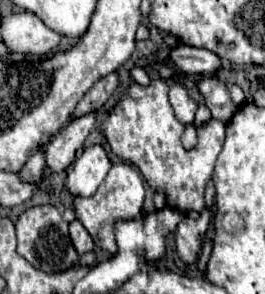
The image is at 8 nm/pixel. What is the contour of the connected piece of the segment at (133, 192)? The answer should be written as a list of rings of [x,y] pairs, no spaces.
[[[119,162],[111,166],[107,178],[101,182],[101,186],[93,196],[89,198],[75,196],[75,216],[91,234],[95,246],[105,254],[113,254],[117,252],[117,244],[113,236],[113,220],[117,220],[117,216],[125,216],[125,218],[137,216],[137,212],[141,212],[143,208],[143,198],[145,198],[145,188],[139,172],[131,164]]]

